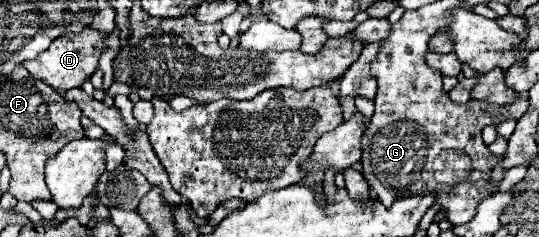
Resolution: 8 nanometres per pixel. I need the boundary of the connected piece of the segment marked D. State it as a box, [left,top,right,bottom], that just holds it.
[23,28,109,90]

